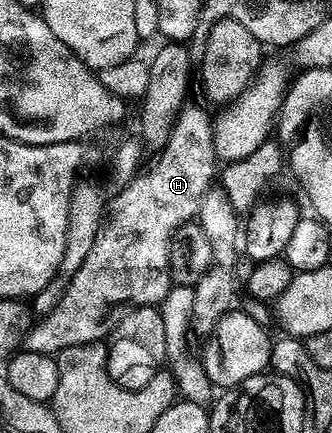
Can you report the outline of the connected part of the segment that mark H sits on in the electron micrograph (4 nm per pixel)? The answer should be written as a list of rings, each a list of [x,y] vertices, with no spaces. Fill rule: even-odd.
[[[184,101],[178,112],[174,130],[169,134],[163,148],[158,149],[155,161],[147,169],[132,176],[128,183],[110,197],[106,205],[106,219],[99,225],[99,232],[92,249],[86,255],[80,269],[67,281],[67,289],[59,305],[44,320],[36,319],[25,337],[25,348],[29,352],[40,352],[55,356],[69,346],[102,341],[115,331],[116,323],[125,310],[159,306],[173,287],[169,274],[167,243],[171,235],[182,224],[194,221],[199,214],[199,202],[217,176],[217,159],[213,148],[213,118],[197,102]]]

